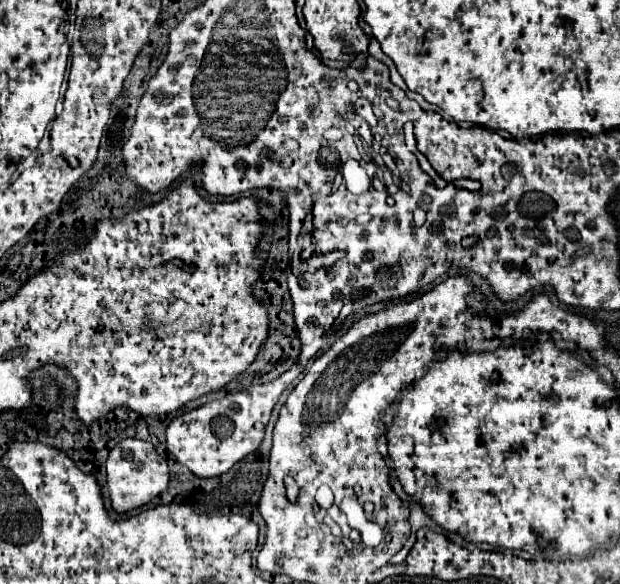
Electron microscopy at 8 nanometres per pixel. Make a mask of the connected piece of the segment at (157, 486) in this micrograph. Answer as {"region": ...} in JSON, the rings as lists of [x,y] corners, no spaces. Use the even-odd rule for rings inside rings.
{"region":[[[125,439],[115,449],[111,449],[107,459],[107,485],[113,509],[117,513],[127,513],[133,507],[143,507],[153,497],[163,493],[169,485],[167,461],[155,451],[155,447],[141,439]]]}

